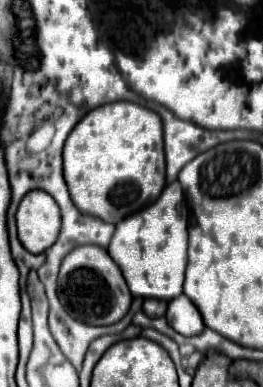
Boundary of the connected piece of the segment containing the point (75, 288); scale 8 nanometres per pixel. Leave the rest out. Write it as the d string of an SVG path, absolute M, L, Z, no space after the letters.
M78 246L66 254L58 274L58 298L72 318L94 326L118 322L124 318L132 302L132 294L124 282L120 268L100 246Z

